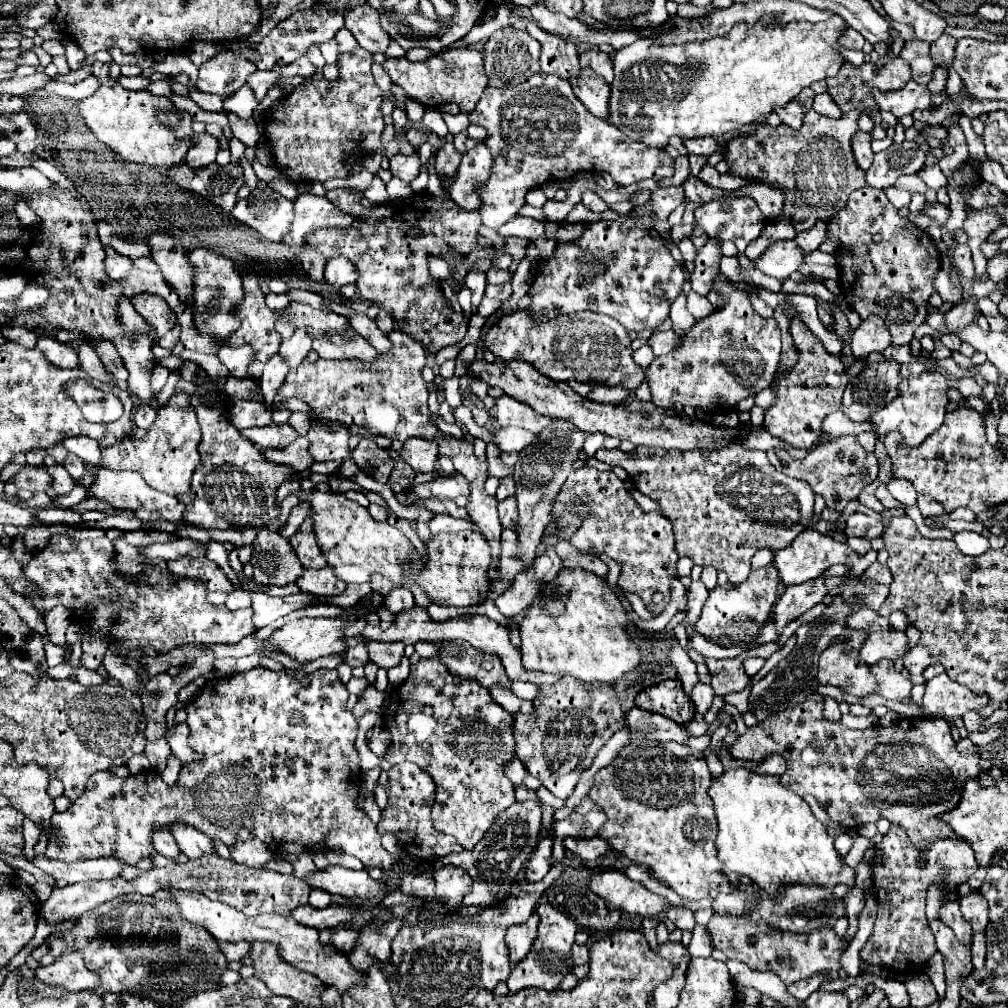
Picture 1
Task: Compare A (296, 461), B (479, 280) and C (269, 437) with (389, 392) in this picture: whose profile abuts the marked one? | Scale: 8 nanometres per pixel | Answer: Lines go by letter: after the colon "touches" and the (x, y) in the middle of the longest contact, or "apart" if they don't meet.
A: apart
B: apart
C: apart

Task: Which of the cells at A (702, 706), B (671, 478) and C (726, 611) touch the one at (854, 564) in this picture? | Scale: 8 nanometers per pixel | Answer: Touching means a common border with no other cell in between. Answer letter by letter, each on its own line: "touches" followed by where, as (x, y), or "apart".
A: apart
B: touches (792, 541)
C: touches (777, 571)

